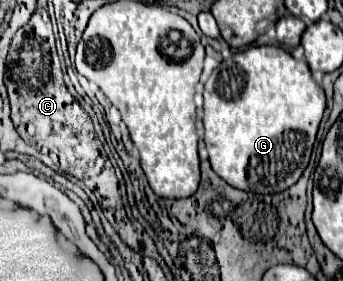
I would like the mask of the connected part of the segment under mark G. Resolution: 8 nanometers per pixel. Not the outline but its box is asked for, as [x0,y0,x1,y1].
[205,46,325,194]

